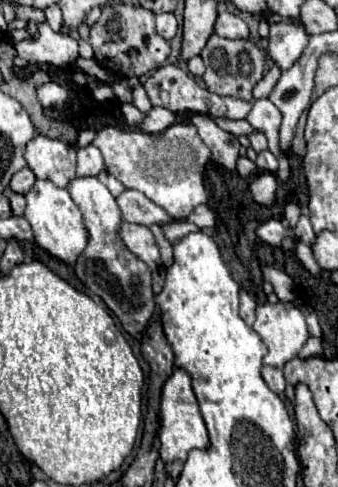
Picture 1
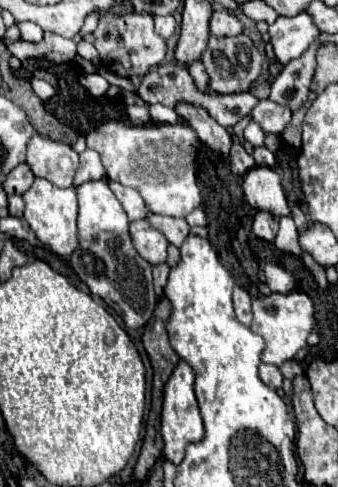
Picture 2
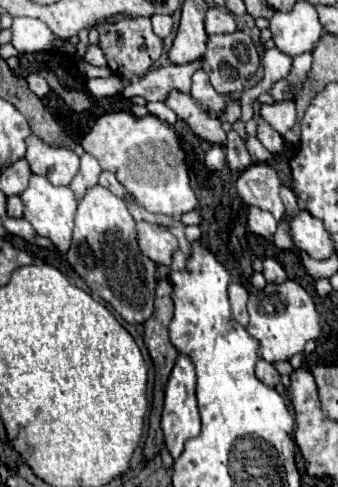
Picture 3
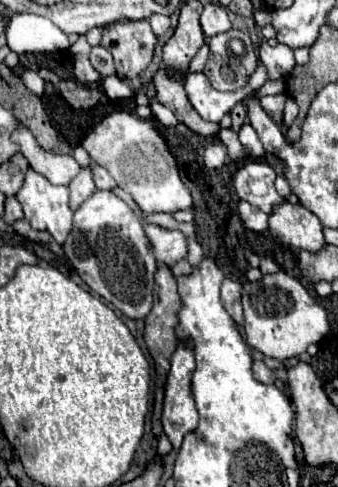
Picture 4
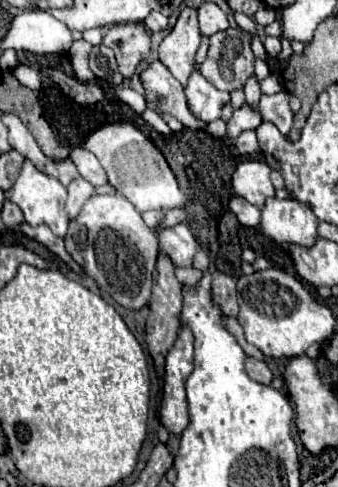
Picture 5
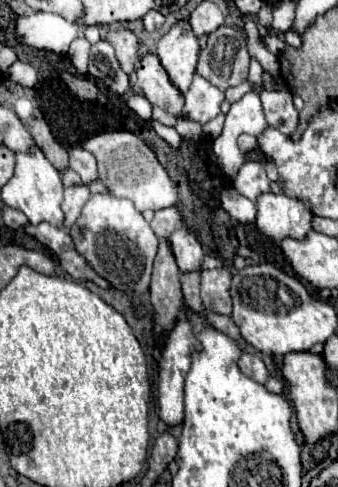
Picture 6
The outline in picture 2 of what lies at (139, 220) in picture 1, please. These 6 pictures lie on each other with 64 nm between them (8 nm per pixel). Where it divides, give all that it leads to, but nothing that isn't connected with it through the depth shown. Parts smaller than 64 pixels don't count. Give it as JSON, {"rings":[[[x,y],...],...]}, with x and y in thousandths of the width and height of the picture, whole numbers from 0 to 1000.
{"rings":[[[331,374],[325,386],[343,398],[343,407],[355,411],[355,419],[367,423],[379,452],[432,452],[450,439],[444,427],[426,419],[426,407],[396,386],[373,386],[349,374]]]}

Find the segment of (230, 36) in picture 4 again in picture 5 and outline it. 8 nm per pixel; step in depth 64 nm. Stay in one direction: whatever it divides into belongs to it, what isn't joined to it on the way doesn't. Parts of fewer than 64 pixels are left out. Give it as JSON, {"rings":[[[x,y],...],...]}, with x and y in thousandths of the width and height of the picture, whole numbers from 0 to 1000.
{"rings":[[[675,57],[621,74],[615,119],[592,136],[598,156],[645,185],[710,185],[751,152],[740,74],[710,57]]]}

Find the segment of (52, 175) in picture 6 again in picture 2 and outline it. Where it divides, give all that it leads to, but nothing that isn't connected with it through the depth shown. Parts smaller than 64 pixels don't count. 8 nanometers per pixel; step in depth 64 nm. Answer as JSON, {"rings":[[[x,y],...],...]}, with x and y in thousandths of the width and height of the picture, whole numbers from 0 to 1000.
{"rings":[[[107,366],[89,390],[71,398],[71,415],[77,415],[71,448],[101,472],[107,489],[130,505],[142,505],[160,522],[183,530],[207,526],[231,509],[231,464],[225,464],[231,423],[225,423],[219,386],[172,386],[130,366]]]}

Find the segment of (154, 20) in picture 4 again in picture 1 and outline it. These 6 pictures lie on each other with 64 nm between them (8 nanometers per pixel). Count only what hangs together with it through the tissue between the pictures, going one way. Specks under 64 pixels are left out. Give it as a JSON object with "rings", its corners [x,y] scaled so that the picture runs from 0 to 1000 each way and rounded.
{"rings":[[[491,25],[491,29],[467,29],[462,33],[462,66],[491,78],[491,82],[509,82],[515,70],[527,62],[527,45],[521,45],[521,33],[509,25]]]}

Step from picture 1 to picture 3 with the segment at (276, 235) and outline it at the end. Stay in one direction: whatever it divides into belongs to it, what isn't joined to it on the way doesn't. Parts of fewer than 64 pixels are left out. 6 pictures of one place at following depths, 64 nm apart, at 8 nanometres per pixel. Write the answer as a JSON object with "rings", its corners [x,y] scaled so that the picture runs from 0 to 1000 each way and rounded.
{"rings":[[[734,427],[734,472],[775,485],[775,489],[805,489],[805,480],[817,476],[822,452],[799,439],[781,435],[769,427]]]}

